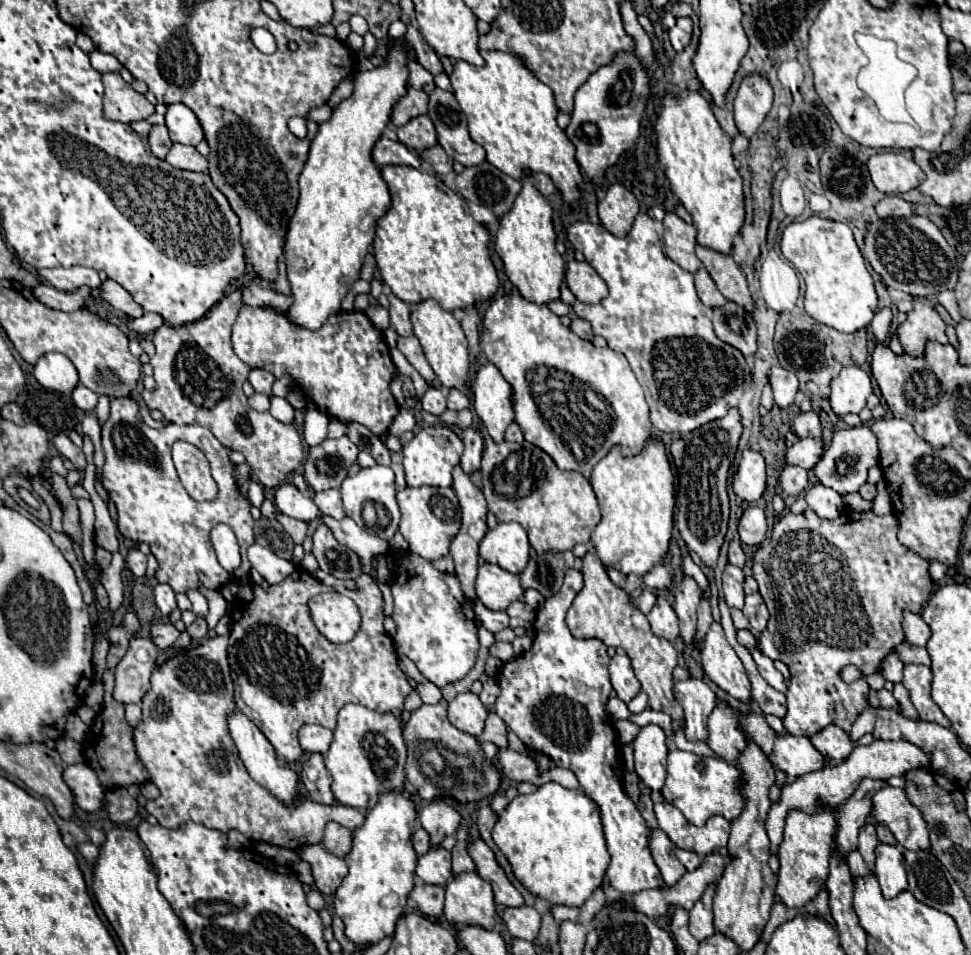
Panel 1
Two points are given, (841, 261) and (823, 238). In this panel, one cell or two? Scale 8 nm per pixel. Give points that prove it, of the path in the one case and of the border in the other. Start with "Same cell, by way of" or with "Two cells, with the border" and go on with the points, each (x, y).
Same cell, by way of (829, 260)

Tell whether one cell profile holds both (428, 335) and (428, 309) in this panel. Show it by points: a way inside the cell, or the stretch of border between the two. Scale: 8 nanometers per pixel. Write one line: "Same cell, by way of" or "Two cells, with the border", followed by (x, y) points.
Same cell, by way of (435, 331)

